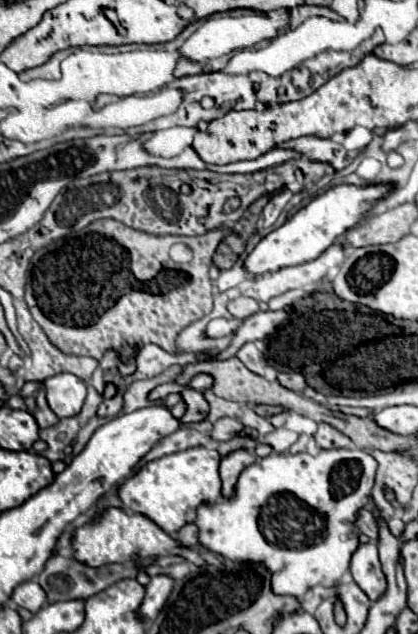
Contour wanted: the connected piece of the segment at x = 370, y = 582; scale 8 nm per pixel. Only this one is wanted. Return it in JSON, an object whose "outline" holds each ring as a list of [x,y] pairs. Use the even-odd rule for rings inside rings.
{"outline":[[[374,543],[360,545],[350,561],[350,571],[358,587],[368,595],[370,601],[376,601],[386,591],[386,577],[380,567],[378,549]]]}

